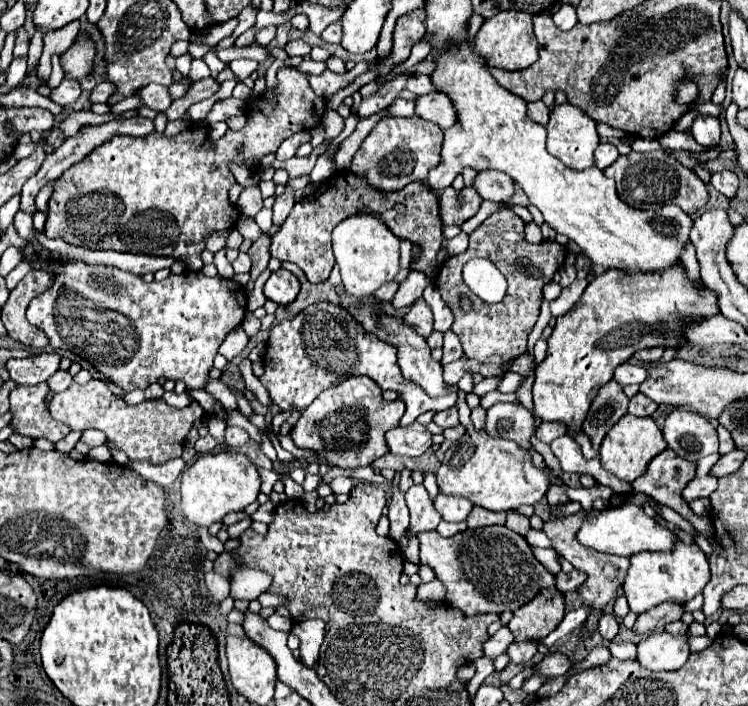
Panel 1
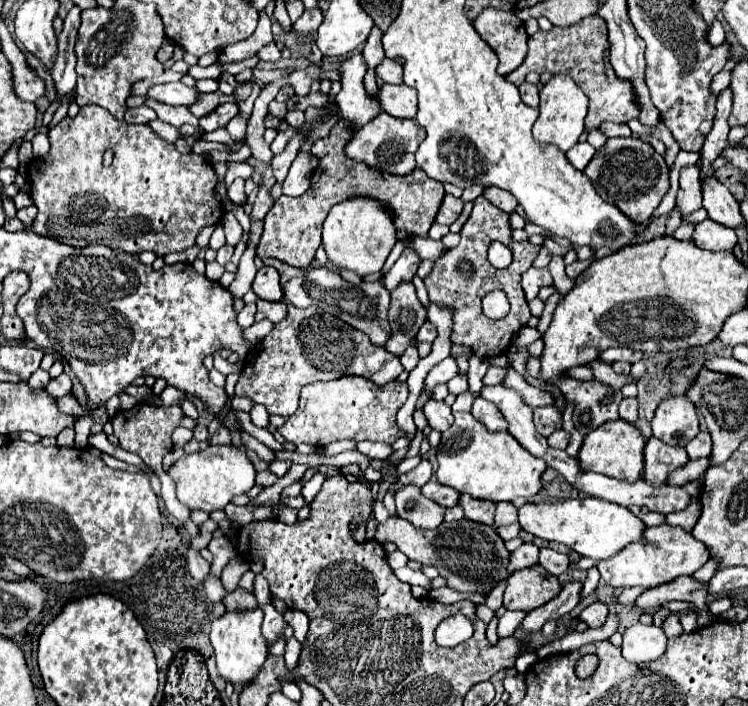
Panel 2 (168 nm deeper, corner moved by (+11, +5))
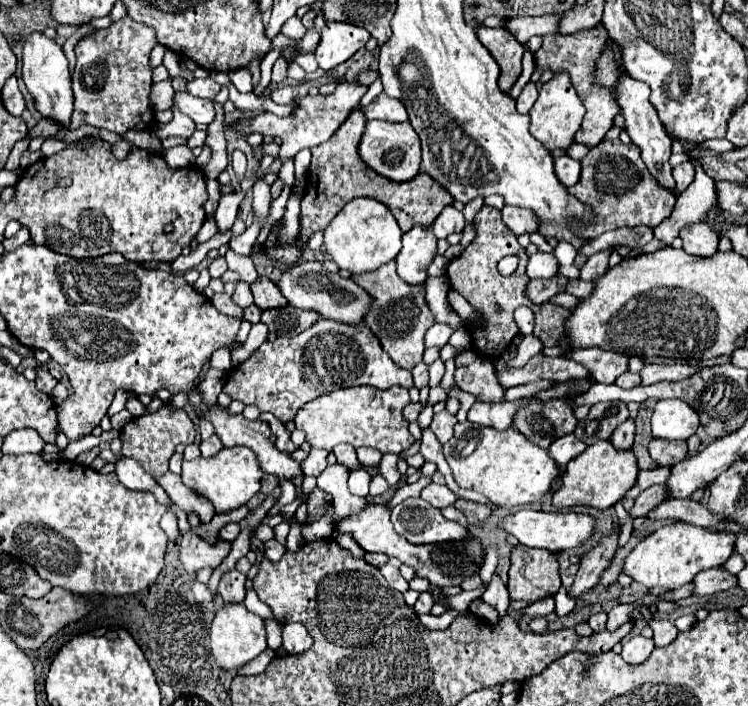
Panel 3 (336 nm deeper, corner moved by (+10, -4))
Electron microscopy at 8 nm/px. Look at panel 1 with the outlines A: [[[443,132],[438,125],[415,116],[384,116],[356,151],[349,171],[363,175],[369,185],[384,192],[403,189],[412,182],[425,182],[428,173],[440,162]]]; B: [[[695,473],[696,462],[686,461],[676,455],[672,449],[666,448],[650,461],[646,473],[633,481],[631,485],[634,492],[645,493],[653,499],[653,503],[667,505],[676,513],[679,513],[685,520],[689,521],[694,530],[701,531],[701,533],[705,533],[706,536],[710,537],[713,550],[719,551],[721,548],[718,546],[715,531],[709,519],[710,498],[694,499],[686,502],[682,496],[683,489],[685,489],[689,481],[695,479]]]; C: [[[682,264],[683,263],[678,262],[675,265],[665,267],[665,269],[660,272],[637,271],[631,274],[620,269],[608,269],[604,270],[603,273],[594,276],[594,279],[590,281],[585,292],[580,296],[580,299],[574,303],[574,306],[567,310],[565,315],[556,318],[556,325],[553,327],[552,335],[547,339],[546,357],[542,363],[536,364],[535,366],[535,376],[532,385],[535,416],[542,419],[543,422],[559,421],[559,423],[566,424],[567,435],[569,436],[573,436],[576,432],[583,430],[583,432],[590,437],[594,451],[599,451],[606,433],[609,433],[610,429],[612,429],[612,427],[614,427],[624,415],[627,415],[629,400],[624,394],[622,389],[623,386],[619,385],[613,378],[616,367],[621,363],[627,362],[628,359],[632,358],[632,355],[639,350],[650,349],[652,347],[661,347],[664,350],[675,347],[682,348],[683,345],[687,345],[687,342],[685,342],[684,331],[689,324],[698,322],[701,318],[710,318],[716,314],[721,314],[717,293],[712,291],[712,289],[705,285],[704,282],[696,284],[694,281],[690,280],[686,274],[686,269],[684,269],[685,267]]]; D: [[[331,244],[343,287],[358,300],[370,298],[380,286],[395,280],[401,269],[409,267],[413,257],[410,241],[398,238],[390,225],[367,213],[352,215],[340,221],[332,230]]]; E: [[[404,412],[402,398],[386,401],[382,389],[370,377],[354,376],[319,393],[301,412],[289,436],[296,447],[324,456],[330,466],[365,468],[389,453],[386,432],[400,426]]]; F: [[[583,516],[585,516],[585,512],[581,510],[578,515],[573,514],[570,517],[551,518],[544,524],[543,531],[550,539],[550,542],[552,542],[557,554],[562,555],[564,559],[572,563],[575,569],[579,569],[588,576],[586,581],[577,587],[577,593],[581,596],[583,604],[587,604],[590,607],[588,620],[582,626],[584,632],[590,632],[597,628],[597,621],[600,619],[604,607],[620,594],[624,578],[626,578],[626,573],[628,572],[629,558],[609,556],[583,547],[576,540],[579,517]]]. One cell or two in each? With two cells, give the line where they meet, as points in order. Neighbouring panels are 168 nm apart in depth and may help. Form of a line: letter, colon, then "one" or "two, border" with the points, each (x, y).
A: one
B: two, border (689, 502), (688, 506), (695, 514), (708, 516)
C: two, border (612, 377), (592, 397), (582, 422), (582, 429)
D: two, border (401, 239), (399, 241), (398, 259), (398, 265), (401, 268)
E: one
F: one

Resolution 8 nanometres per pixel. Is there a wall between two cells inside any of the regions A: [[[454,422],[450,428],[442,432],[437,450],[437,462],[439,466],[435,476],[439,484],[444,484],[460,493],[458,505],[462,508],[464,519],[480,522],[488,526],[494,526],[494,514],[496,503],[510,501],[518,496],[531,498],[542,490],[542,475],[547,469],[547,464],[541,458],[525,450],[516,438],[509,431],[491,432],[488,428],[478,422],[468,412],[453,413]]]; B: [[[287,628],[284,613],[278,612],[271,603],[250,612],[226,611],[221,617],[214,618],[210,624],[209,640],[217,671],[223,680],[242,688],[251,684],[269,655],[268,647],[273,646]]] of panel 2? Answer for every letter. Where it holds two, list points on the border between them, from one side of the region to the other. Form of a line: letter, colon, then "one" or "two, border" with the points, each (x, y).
A: two, border (460, 494), (468, 493), (479, 499), (489, 499), (495, 503)
B: two, border (260, 607), (263, 613), (260, 625), (261, 635), (268, 646)

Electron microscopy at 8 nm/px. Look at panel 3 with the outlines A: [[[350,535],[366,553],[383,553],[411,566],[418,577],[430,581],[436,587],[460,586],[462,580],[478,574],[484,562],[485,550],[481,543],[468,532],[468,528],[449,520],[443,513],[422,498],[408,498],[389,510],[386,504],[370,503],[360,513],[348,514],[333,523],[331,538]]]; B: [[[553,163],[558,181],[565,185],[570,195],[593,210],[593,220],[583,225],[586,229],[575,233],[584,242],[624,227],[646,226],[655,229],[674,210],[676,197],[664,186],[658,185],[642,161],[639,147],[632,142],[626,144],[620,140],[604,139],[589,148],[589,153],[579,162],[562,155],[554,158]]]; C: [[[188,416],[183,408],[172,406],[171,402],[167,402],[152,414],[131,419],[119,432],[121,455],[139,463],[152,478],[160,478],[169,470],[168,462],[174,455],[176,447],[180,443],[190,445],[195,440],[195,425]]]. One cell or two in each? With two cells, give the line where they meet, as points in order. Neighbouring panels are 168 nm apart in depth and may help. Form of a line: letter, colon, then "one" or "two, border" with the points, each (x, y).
A: two, border (391, 510), (390, 520), (393, 528), (414, 544), (455, 541), (471, 536)
B: two, border (579, 162), (579, 177), (567, 188)
C: one

